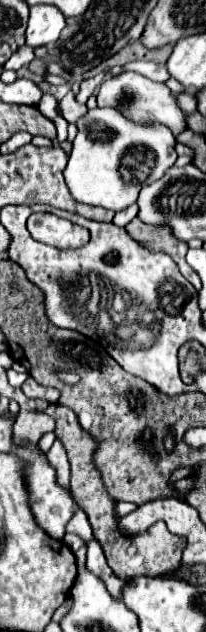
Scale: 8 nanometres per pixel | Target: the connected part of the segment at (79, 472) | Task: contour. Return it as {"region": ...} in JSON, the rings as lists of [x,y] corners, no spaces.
{"region":[[[50,404],[46,408],[46,414],[52,416],[56,420],[56,428],[54,434],[56,438],[62,440],[66,452],[68,452],[68,460],[70,460],[70,490],[72,496],[76,500],[76,504],[86,512],[90,526],[94,530],[94,538],[100,542],[100,546],[104,548],[108,566],[112,568],[112,572],[118,578],[124,578],[126,582],[136,578],[136,576],[152,576],[152,578],[170,578],[172,572],[176,572],[176,568],[180,568],[182,562],[182,552],[186,548],[186,538],[174,536],[168,532],[164,522],[156,522],[148,532],[136,536],[136,538],[128,538],[122,536],[116,528],[116,516],[114,516],[114,500],[106,494],[106,488],[102,484],[100,472],[96,470],[94,462],[92,462],[92,452],[96,448],[96,444],[92,442],[92,438],[80,428],[74,412],[66,406],[60,404]]]}

